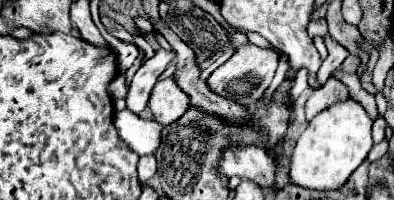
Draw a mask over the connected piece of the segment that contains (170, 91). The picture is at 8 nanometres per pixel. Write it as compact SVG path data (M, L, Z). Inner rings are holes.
M173 77L161 79L151 91L149 109L153 111L155 121L159 121L161 125L169 125L189 109L189 97L179 89Z

